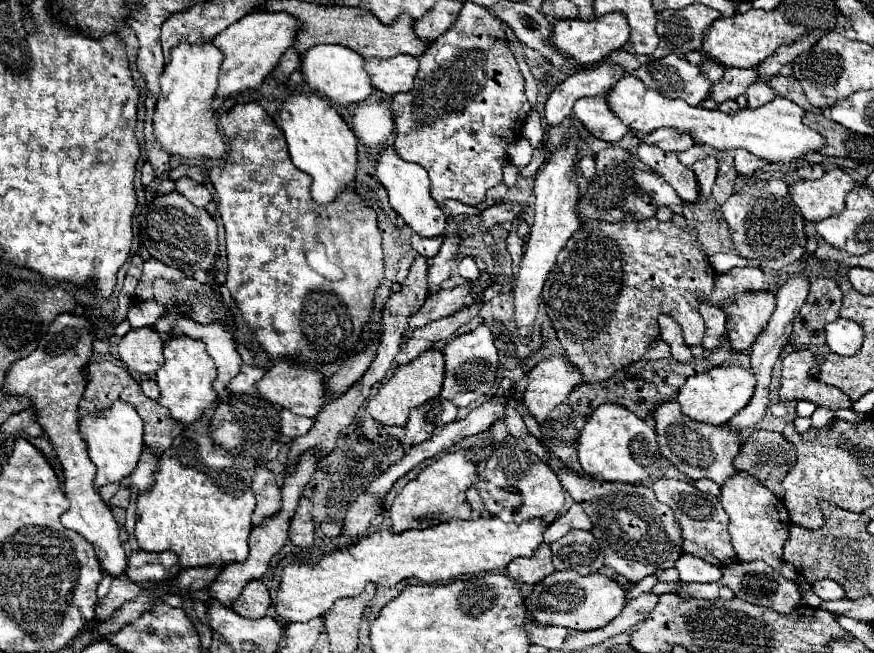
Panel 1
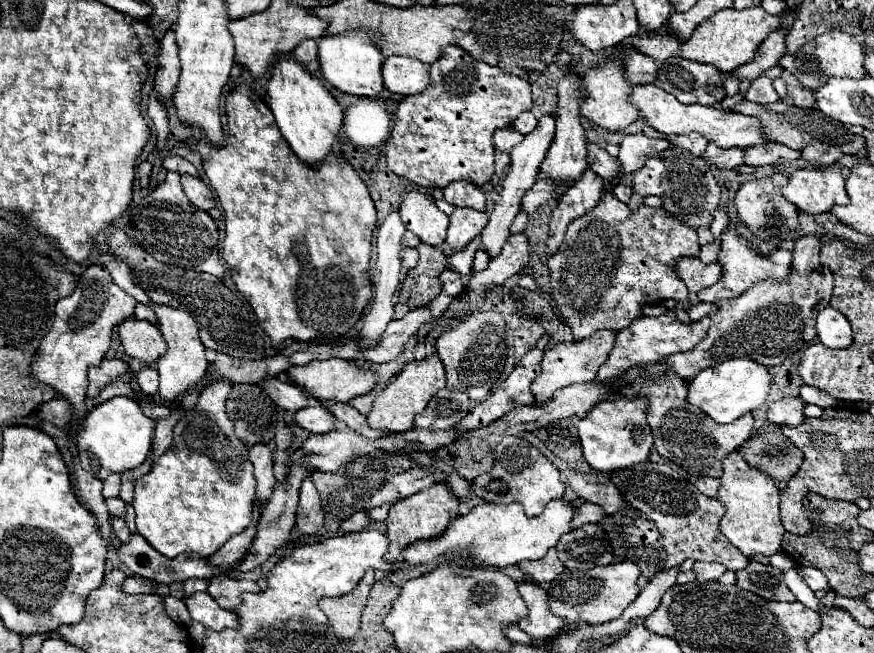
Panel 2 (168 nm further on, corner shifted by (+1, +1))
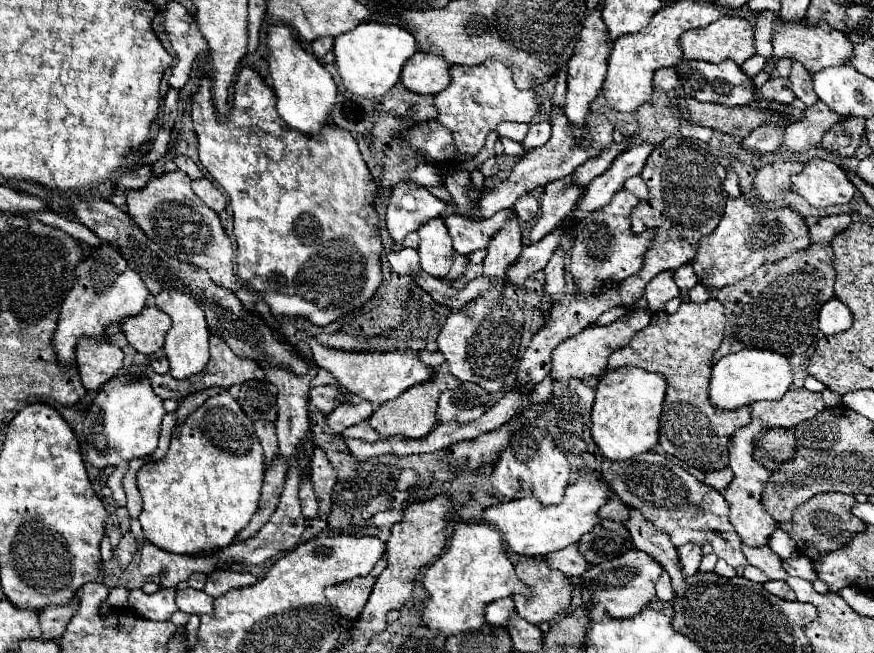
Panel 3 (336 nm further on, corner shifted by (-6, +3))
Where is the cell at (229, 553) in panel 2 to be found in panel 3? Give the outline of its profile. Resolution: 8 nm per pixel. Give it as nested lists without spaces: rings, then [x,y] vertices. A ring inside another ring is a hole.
[[[278,457],[278,461],[276,461],[274,465],[270,465],[270,469],[266,469],[258,511],[254,513],[254,517],[250,519],[250,523],[238,533],[238,539],[240,539],[240,541],[246,541],[246,539],[256,537],[256,533],[262,529],[262,525],[270,519],[270,515],[272,515],[274,509],[278,507],[280,493],[282,493],[282,489],[284,489],[286,471],[288,471],[288,465],[282,461],[282,457]]]

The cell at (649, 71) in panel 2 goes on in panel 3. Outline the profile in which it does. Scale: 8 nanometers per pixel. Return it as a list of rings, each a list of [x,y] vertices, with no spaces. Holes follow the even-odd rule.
[[[668,67],[668,69],[658,69],[658,71],[654,73],[654,87],[664,89],[664,91],[674,91],[674,89],[678,89],[680,85],[678,85],[678,75],[676,75],[676,71],[674,71],[672,67]]]

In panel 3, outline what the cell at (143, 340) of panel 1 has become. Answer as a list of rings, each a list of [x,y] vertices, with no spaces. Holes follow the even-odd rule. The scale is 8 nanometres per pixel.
[[[150,305],[142,313],[138,313],[134,317],[128,317],[120,325],[120,329],[124,331],[128,343],[138,353],[152,355],[152,353],[162,349],[164,337],[168,333],[170,325],[172,325],[170,317],[166,313],[162,313],[158,307]]]

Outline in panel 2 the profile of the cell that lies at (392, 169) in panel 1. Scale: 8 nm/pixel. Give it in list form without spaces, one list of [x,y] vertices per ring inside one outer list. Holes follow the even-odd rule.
[[[419,191],[403,193],[399,211],[405,227],[413,231],[423,243],[433,247],[441,247],[445,243],[449,217],[435,207],[429,195]]]

